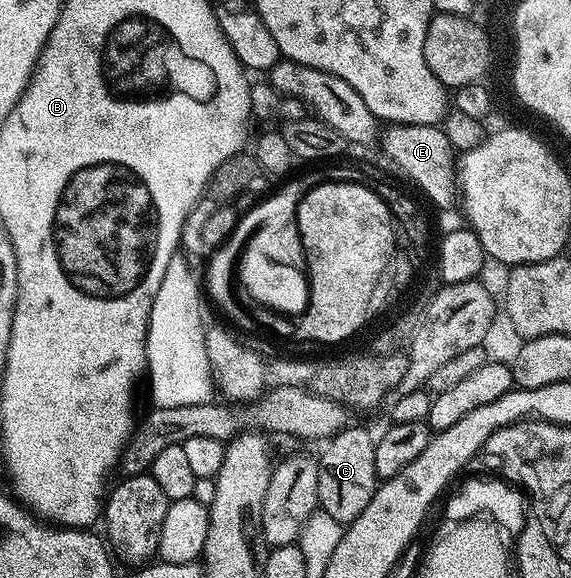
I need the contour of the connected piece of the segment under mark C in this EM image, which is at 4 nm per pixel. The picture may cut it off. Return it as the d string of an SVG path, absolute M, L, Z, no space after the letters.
M349 426L323 445L324 453L318 456L318 498L319 511L330 514L345 526L354 522L370 498L374 498L378 487L378 477L374 466L376 440L364 428Z

